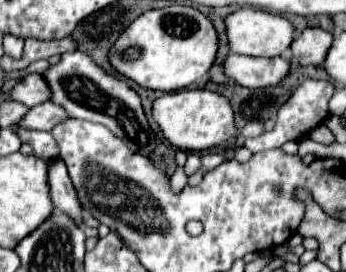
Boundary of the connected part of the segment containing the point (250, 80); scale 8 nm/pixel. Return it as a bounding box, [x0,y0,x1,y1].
[224,55,290,89]

